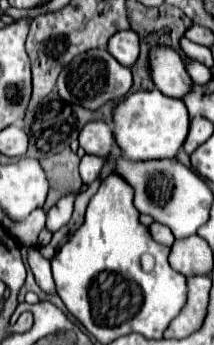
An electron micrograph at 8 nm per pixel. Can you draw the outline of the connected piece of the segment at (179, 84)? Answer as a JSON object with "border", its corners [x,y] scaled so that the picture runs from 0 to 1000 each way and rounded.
{"border":[[[720,136],[701,148],[701,188],[710,188],[710,229],[729,252],[822,287],[860,287],[879,264],[897,264],[897,223],[879,217],[850,171],[785,136]]]}

